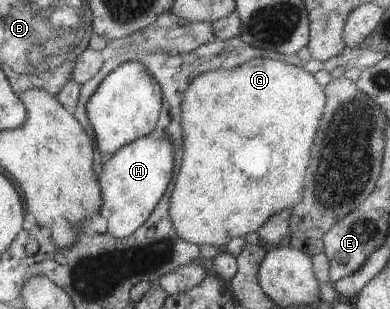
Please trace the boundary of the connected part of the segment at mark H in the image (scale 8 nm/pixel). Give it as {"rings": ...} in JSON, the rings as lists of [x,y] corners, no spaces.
{"rings":[[[166,132],[159,139],[142,136],[119,148],[102,166],[99,183],[104,201],[101,215],[108,222],[106,234],[126,238],[142,227],[156,210],[174,174],[174,144],[170,140]]]}

